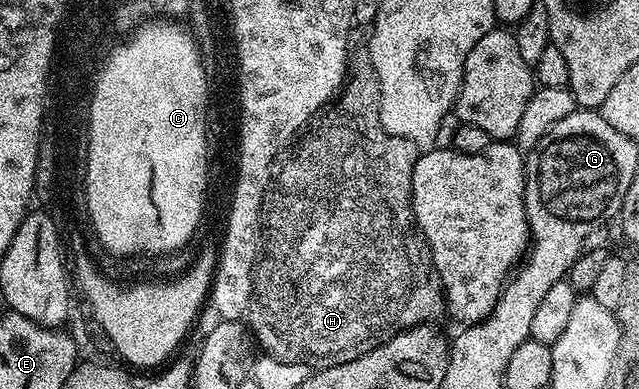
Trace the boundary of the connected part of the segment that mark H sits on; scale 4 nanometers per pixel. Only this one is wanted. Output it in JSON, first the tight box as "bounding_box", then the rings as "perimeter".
{"bounding_box":[248,50,446,369],"perimeter":[[[369,50],[356,51],[349,56],[346,77],[338,94],[310,118],[310,122],[302,128],[297,138],[279,154],[276,160],[277,166],[271,170],[266,184],[266,201],[262,205],[264,216],[262,260],[259,261],[258,268],[254,267],[252,271],[248,327],[257,346],[280,363],[304,363],[310,369],[335,367],[344,365],[348,361],[356,361],[356,357],[364,357],[369,351],[376,350],[381,343],[387,343],[393,335],[399,335],[409,327],[418,327],[422,323],[433,324],[438,321],[434,319],[444,315],[446,305],[446,296],[442,294],[442,282],[438,270],[435,269],[434,261],[430,258],[430,249],[422,238],[421,231],[418,230],[418,220],[414,218],[412,169],[418,160],[420,148],[412,141],[390,135],[382,128],[380,77],[372,65]]]}

